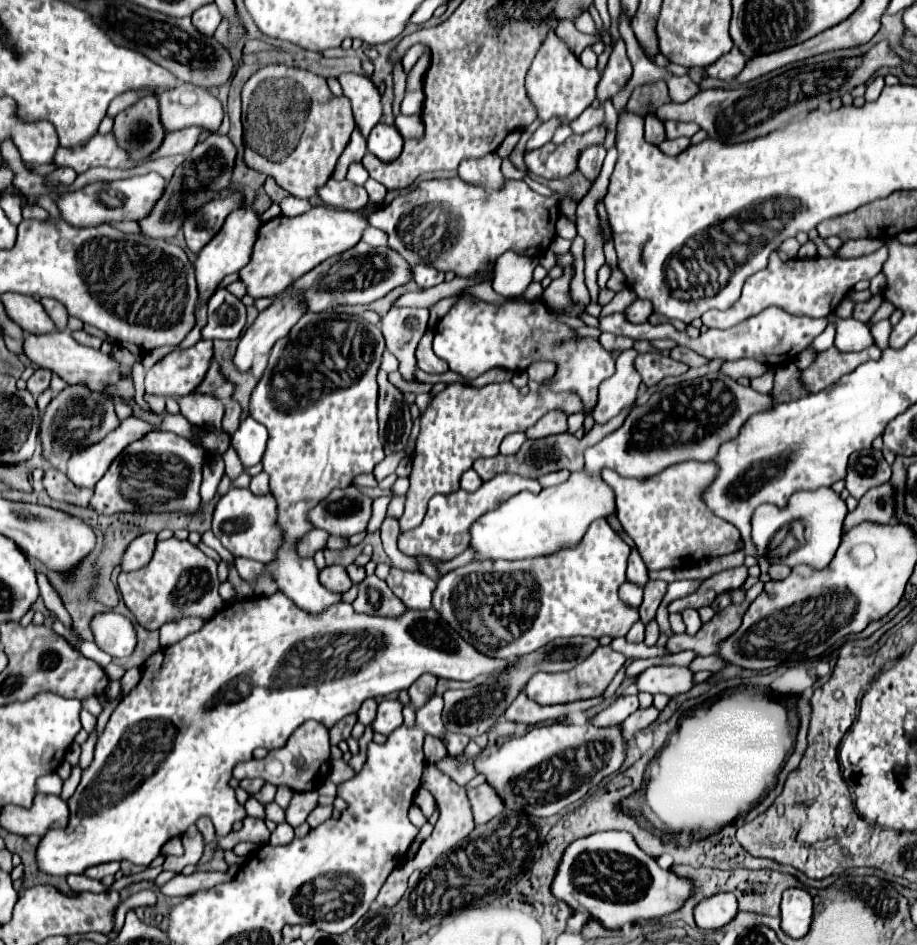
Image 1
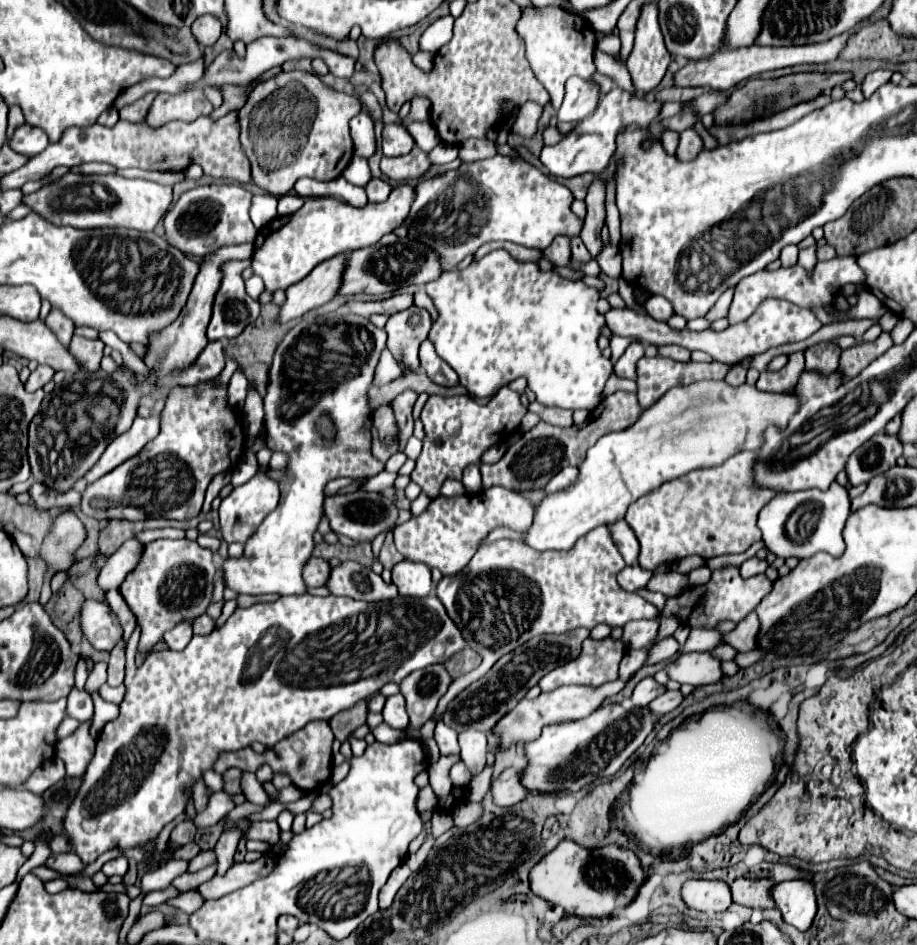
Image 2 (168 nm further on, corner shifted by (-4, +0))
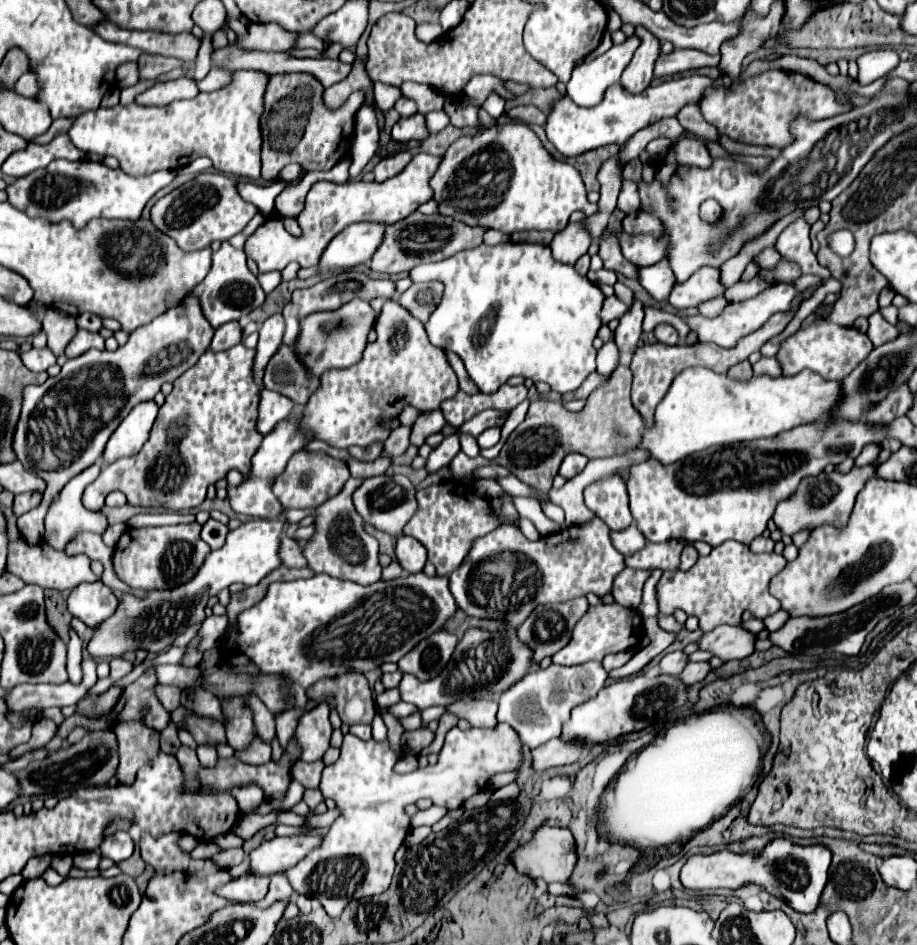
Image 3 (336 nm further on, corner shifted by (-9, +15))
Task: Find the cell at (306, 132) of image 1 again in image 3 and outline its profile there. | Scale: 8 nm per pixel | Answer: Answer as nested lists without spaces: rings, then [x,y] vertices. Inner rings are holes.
[[[285,74],[271,76],[265,94],[265,112],[261,116],[263,128],[263,170],[261,178],[271,182],[277,172],[297,162],[305,170],[329,170],[333,164],[343,160],[353,144],[355,132],[355,112],[363,104],[363,96],[355,92],[341,108],[329,110],[321,100],[323,86],[309,74]]]

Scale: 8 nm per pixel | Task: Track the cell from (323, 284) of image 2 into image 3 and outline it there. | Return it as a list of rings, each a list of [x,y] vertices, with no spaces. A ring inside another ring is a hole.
[[[357,222],[349,224],[343,232],[339,232],[321,256],[321,270],[347,270],[359,264],[365,264],[375,250],[381,246],[385,238],[387,224],[381,222]]]

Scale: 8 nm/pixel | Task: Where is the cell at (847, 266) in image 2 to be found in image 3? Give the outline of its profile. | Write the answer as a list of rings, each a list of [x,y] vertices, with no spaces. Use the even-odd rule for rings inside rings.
[[[781,260],[781,262],[777,264],[777,268],[773,268],[773,270],[761,270],[761,274],[763,274],[765,278],[777,280],[777,282],[791,282],[791,280],[795,280],[795,278],[801,276],[797,264],[789,264],[789,262],[785,262],[785,260]]]

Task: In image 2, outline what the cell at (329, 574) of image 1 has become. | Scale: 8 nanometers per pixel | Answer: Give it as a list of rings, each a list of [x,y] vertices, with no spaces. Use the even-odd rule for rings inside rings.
[[[312,557],[308,561],[308,567],[304,567],[304,581],[308,583],[308,587],[322,587],[328,583],[330,573],[332,573],[332,567],[328,561]]]

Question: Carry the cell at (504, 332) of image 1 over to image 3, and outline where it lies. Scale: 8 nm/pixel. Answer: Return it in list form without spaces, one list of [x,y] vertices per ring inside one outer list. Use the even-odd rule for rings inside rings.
[[[503,242],[503,244],[497,244],[497,246],[485,246],[485,244],[481,244],[481,246],[477,246],[477,248],[473,248],[473,250],[465,250],[465,252],[459,252],[459,254],[455,254],[455,256],[451,256],[451,258],[447,258],[447,260],[441,260],[441,262],[429,262],[429,264],[421,264],[421,266],[417,266],[417,268],[411,268],[409,270],[409,276],[413,283],[422,283],[424,281],[439,281],[445,284],[445,294],[443,294],[443,300],[441,300],[441,304],[437,306],[437,310],[431,314],[431,318],[429,318],[429,322],[425,324],[425,330],[427,330],[427,336],[429,336],[429,342],[431,344],[435,344],[435,346],[439,346],[439,348],[443,348],[443,350],[451,350],[451,352],[455,352],[461,360],[463,360],[463,364],[465,364],[465,368],[467,368],[467,372],[469,372],[469,376],[471,376],[471,380],[479,386],[479,390],[481,392],[495,392],[501,384],[505,384],[507,382],[507,378],[511,378],[511,376],[523,376],[523,378],[531,378],[533,382],[547,382],[553,390],[557,390],[557,392],[561,392],[561,394],[565,394],[565,392],[569,392],[569,390],[575,390],[577,386],[581,386],[581,382],[595,370],[595,356],[597,356],[597,350],[593,348],[593,338],[597,336],[597,330],[601,328],[601,320],[599,320],[599,310],[601,310],[601,304],[603,304],[603,294],[601,294],[601,290],[593,284],[593,282],[589,282],[585,276],[581,276],[579,272],[575,272],[575,268],[573,266],[569,266],[569,264],[561,264],[561,262],[557,262],[557,260],[553,260],[553,256],[551,256],[551,252],[549,252],[549,246],[545,246],[545,244],[531,244],[531,242]]]

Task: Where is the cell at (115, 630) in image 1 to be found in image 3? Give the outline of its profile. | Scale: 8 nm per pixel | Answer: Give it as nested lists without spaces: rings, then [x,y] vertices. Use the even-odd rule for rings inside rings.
[[[103,582],[79,584],[77,588],[71,590],[67,602],[69,602],[69,612],[91,628],[101,620],[107,620],[113,612],[113,606],[117,606],[113,590]]]

